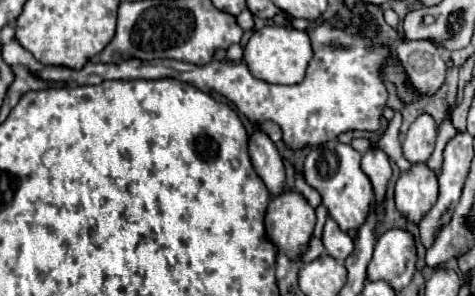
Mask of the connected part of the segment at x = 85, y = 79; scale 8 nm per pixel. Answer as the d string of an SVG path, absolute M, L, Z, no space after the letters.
M324 22L318 28L310 30L308 34L312 40L314 58L308 64L306 78L294 86L268 84L264 80L254 78L244 60L240 60L240 62L218 62L218 60L214 60L206 66L194 66L194 64L178 62L178 60L148 60L148 62L144 62L144 60L132 58L132 60L126 60L122 64L102 64L98 60L90 60L82 70L72 70L72 68L64 68L64 66L40 66L34 72L34 76L42 78L44 82L60 82L66 86L102 84L104 80L134 80L134 78L176 78L182 82L190 82L196 88L200 88L202 92L214 90L214 92L222 94L224 98L234 102L236 108L252 122L266 122L266 120L276 122L284 132L286 146L290 146L292 150L304 148L308 144L316 144L316 146L324 144L328 140L334 140L340 132L346 132L346 130L360 130L360 132L380 130L380 118L382 118L386 96L388 96L388 92L382 84L382 78L380 78L380 66L388 58L388 50L384 50L384 48L370 50L368 40L356 38L354 32L350 32L350 30L336 30L332 26L332 22Z

